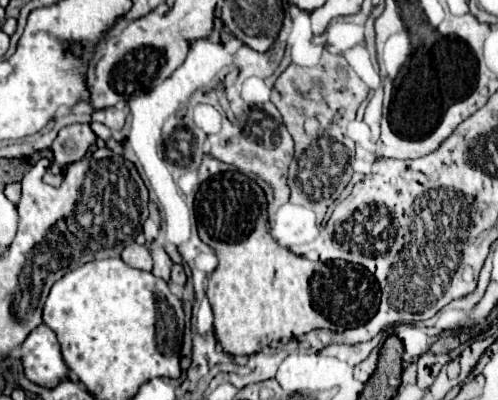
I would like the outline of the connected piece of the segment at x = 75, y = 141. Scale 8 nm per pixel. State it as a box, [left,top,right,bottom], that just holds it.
[52,123,96,175]

